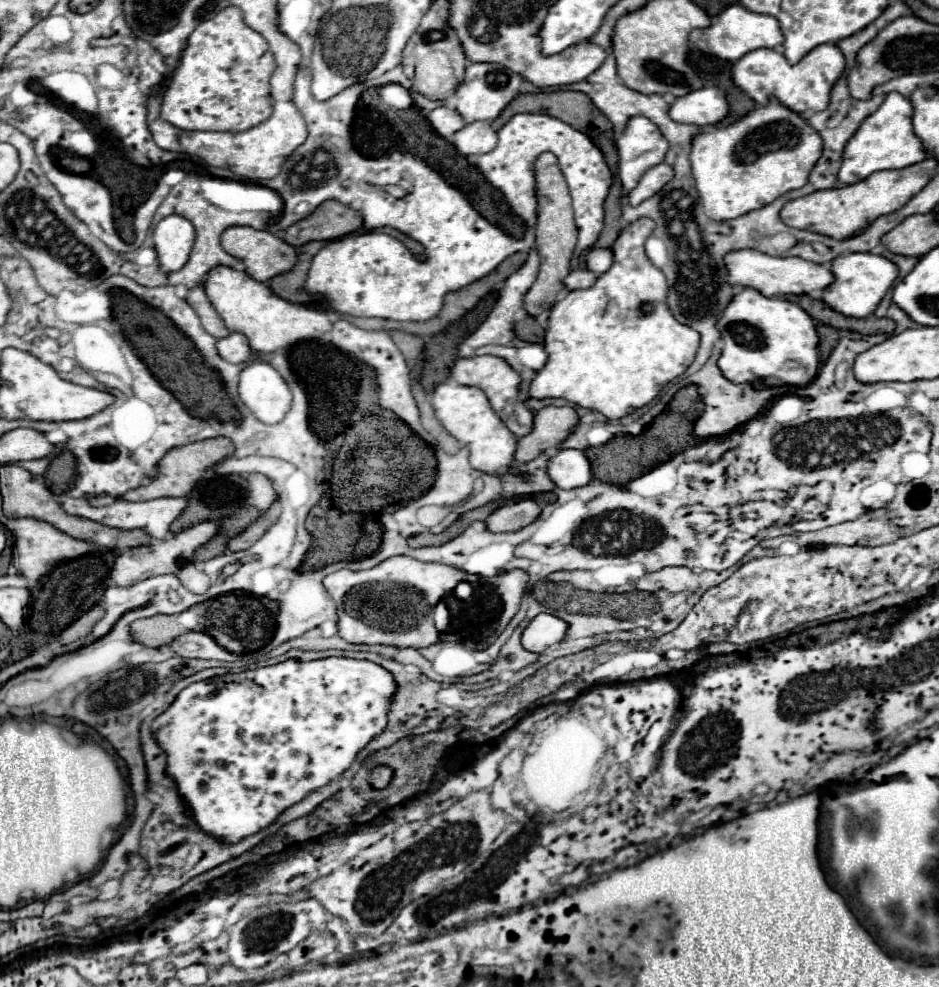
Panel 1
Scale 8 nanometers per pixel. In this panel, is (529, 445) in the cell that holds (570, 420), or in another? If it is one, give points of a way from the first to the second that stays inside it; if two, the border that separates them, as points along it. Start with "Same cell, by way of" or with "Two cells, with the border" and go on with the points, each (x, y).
Same cell, by way of (549, 434)

